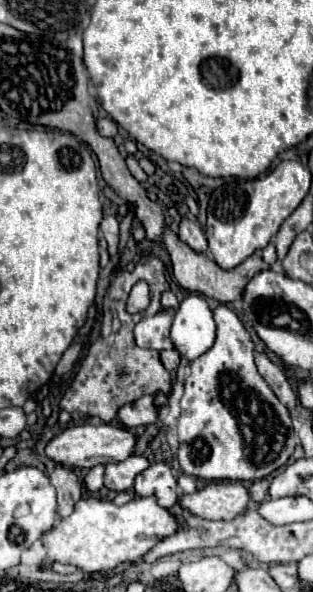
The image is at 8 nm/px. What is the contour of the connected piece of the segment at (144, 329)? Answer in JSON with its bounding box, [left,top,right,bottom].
[134,310,174,350]

